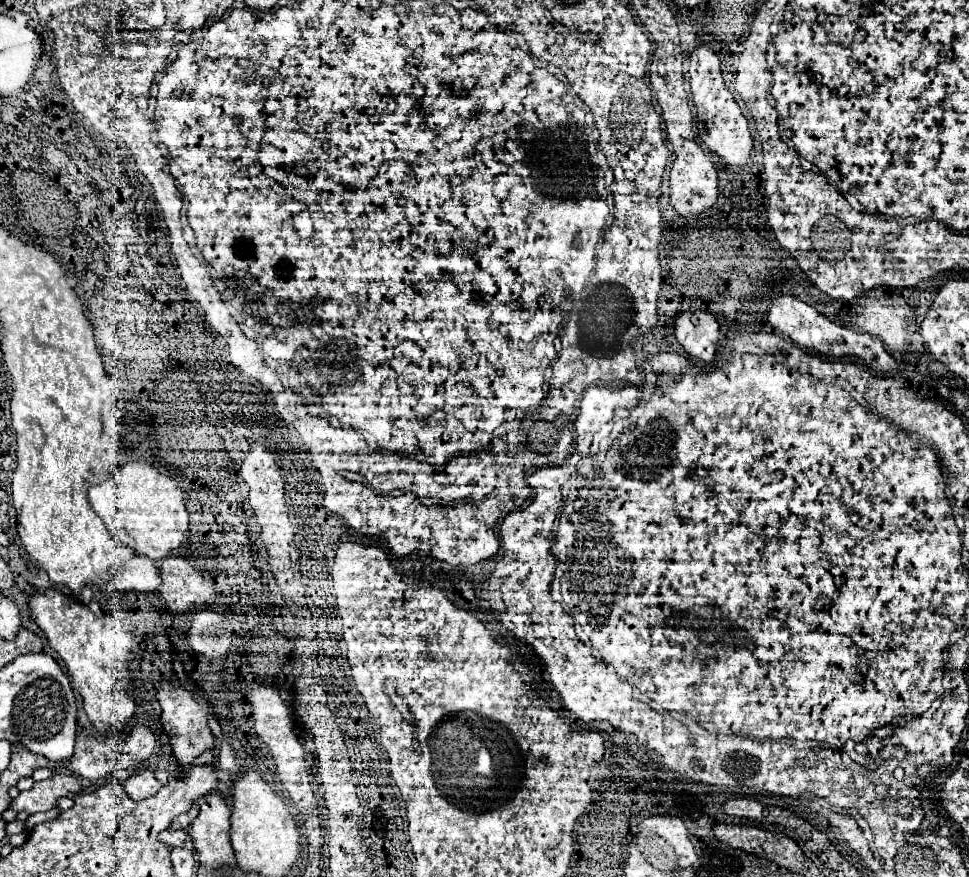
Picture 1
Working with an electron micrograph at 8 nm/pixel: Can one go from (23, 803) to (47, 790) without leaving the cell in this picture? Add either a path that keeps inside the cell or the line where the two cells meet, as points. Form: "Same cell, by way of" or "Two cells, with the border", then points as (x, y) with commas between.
Same cell, by way of (33, 794)

